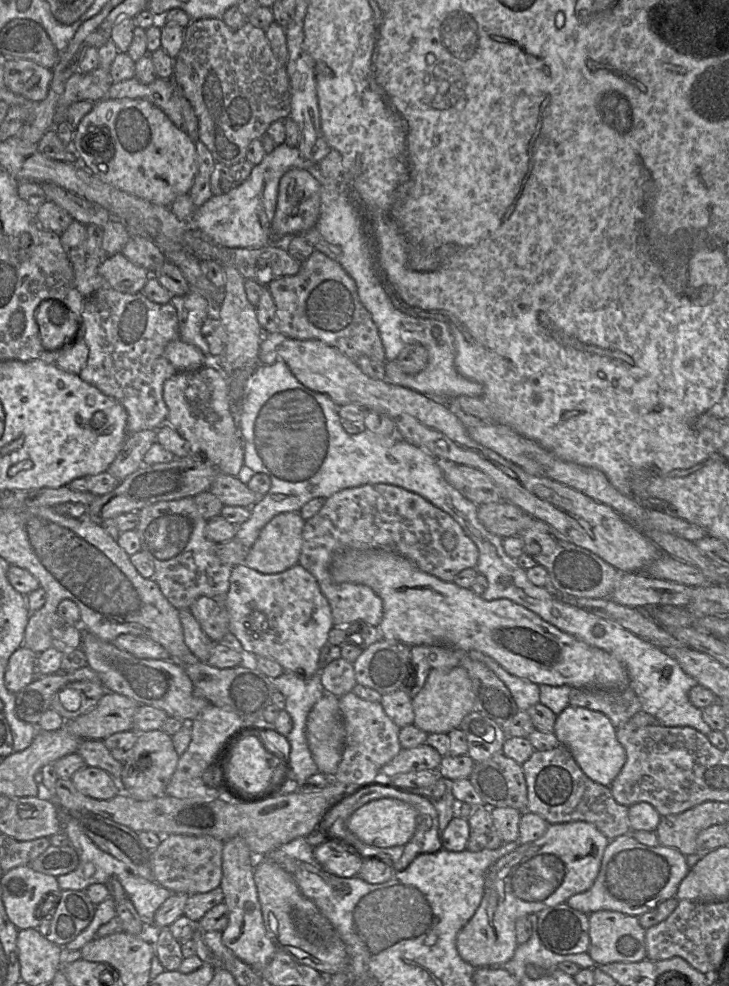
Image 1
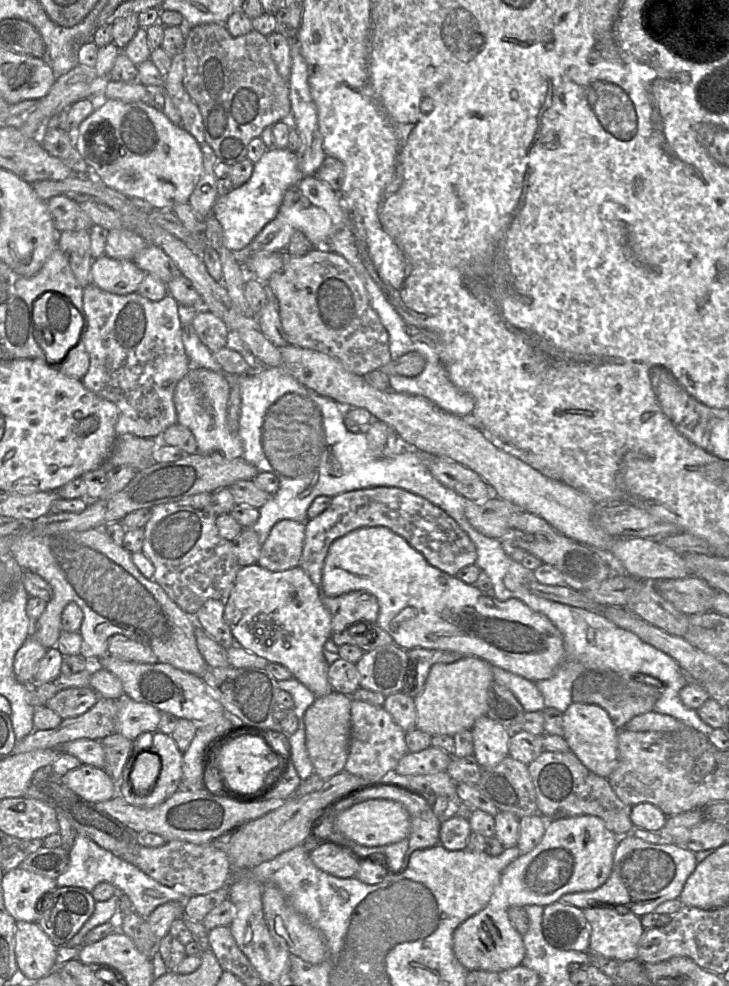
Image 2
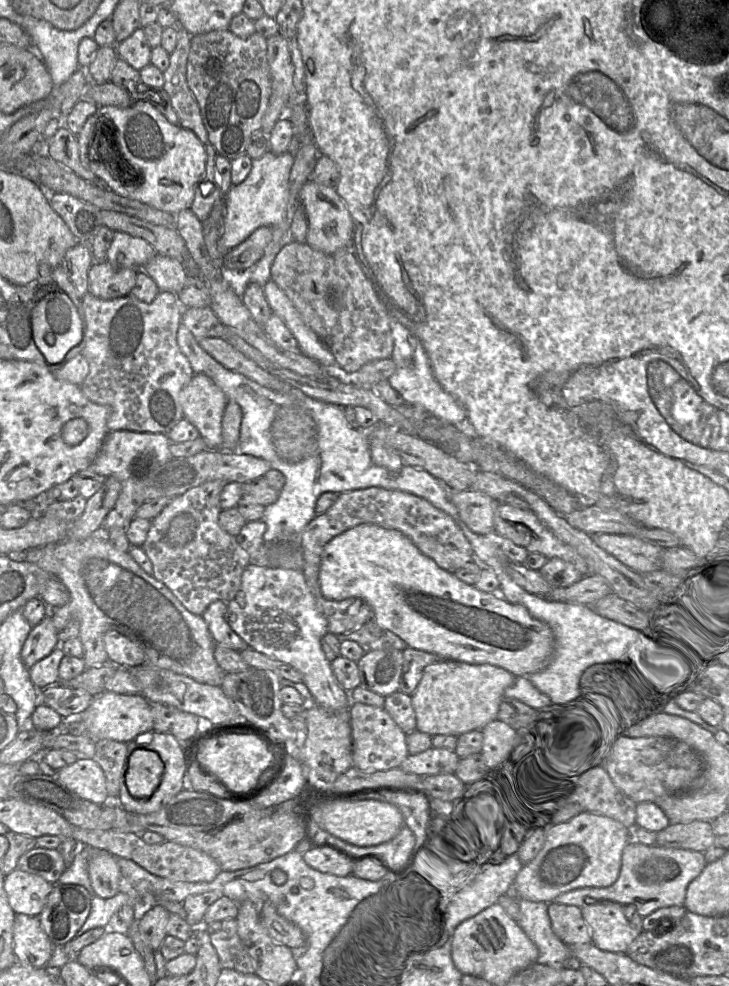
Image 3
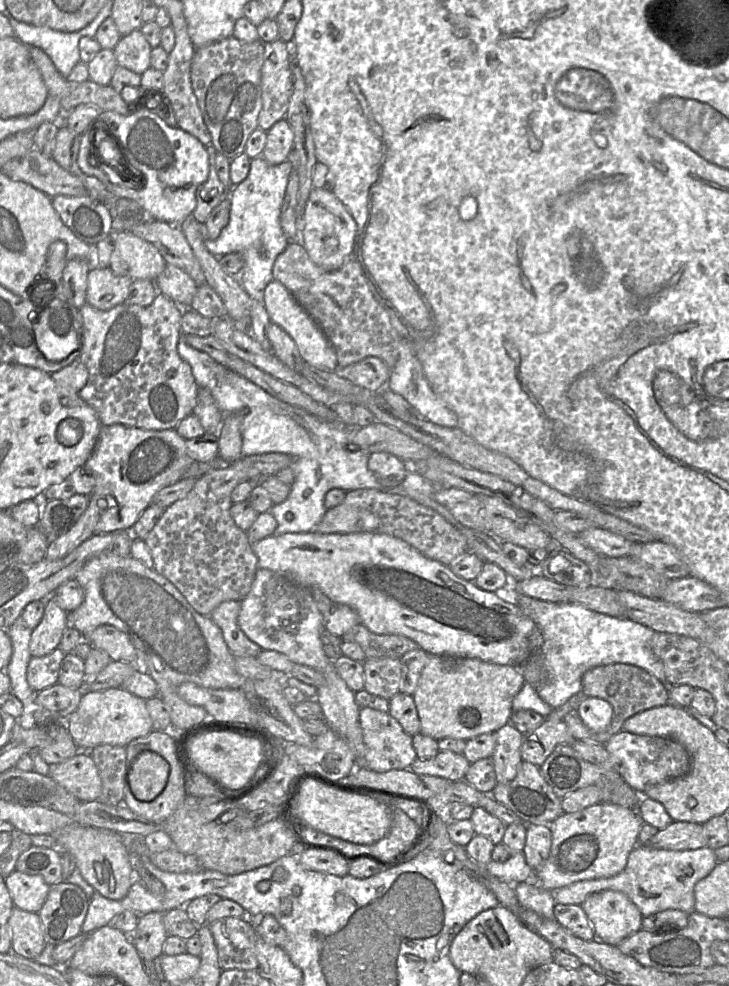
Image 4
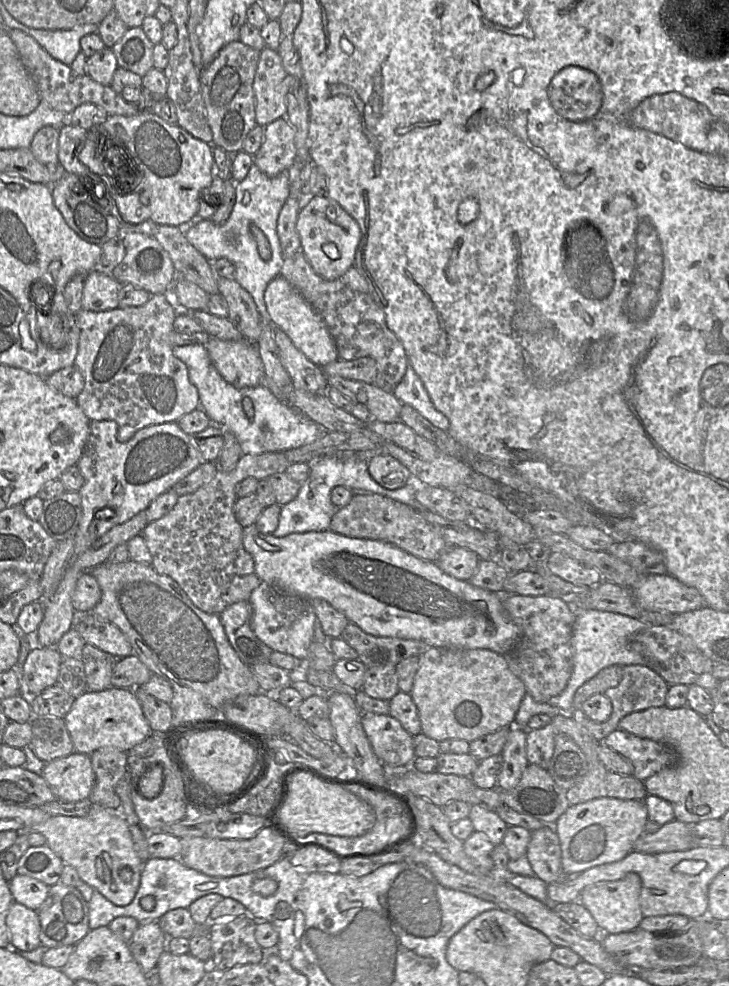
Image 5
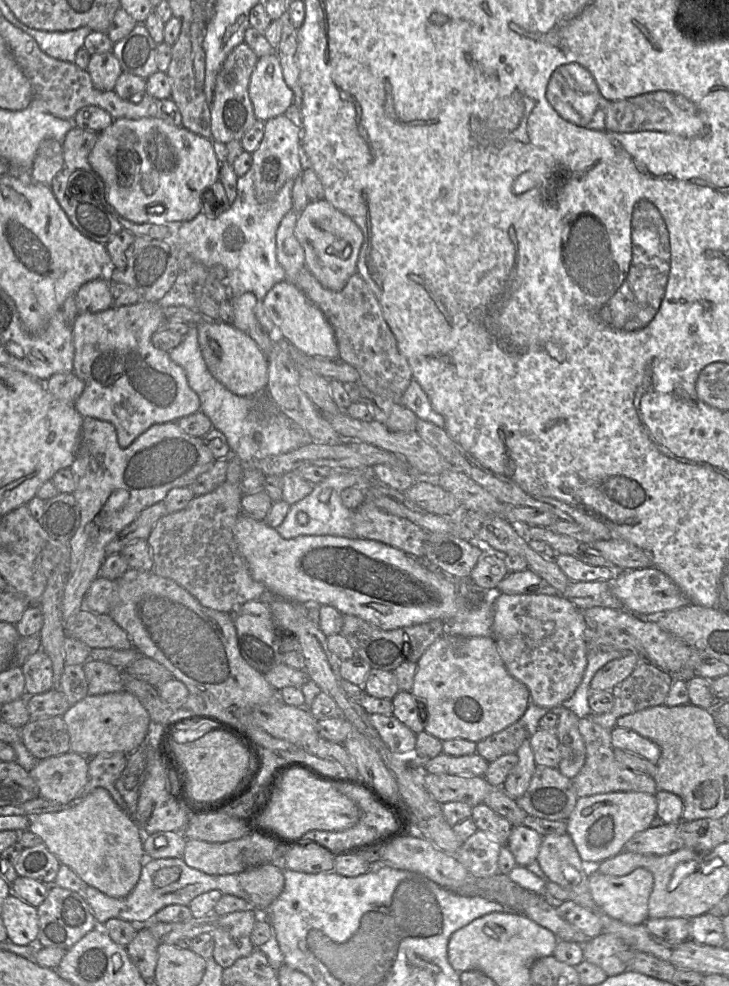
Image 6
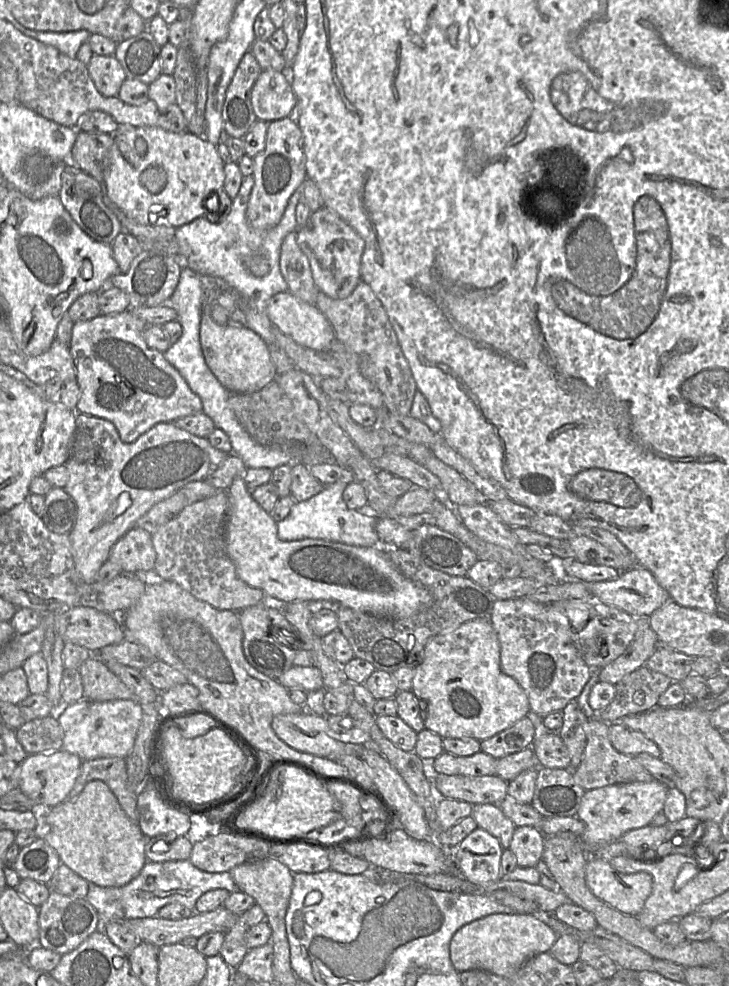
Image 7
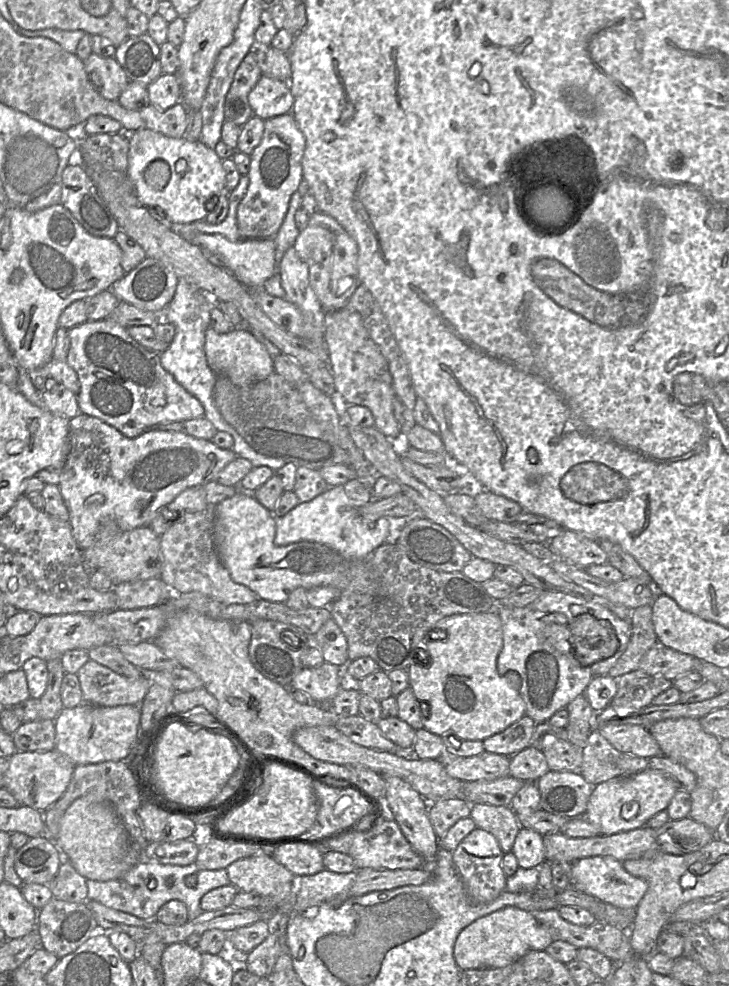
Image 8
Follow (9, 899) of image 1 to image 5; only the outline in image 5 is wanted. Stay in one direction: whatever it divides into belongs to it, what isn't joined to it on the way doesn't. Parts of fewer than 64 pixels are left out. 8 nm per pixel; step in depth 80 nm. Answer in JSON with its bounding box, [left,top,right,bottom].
[8,876,49,911]

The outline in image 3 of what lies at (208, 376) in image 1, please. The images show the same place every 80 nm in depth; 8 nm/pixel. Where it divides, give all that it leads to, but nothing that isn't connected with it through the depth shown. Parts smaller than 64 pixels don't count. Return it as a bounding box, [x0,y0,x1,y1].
[179,373,227,450]

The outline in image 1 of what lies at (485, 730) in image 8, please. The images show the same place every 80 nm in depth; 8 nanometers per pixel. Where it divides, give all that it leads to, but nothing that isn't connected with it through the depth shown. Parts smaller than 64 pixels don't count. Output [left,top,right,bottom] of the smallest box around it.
[413,668,475,733]

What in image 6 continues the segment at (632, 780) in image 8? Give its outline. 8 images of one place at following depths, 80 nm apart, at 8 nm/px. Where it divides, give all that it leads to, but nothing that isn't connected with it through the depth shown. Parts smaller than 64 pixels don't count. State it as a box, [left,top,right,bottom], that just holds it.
[567,792,657,866]

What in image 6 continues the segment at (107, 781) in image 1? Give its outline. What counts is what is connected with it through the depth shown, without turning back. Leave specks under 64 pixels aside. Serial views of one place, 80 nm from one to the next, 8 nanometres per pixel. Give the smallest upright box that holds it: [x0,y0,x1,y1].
[29,752,88,805]

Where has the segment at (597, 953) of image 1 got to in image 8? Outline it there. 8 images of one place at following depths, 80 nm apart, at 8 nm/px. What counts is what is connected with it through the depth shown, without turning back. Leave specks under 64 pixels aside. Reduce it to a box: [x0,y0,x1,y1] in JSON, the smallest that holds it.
[569,856,648,909]

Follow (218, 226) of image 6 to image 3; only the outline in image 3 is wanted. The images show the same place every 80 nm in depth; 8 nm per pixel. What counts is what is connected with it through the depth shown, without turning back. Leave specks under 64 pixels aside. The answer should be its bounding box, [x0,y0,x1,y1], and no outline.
[217,151,295,285]

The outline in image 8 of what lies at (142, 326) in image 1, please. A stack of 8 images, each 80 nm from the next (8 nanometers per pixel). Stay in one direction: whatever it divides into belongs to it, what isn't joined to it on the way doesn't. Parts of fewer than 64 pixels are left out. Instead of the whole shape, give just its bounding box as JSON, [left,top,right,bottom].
[67,318,204,438]

